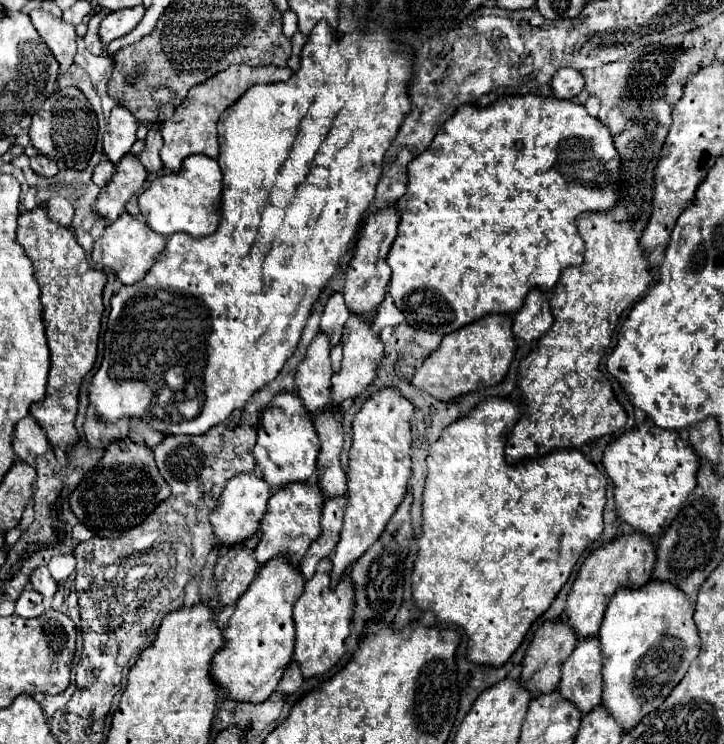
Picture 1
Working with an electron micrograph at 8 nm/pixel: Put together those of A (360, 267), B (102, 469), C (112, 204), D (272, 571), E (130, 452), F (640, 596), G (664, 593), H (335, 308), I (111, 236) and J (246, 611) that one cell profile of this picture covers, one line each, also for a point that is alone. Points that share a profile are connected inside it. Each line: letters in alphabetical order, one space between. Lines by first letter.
A
B E
C
D J
F G
H
I

